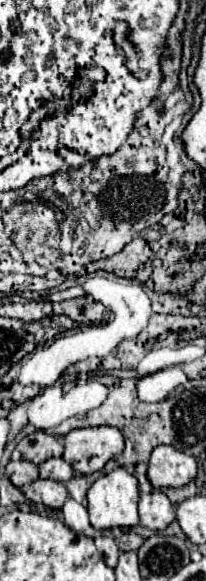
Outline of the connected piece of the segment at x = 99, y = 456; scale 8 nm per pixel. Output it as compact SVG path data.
M78 428L64 436L62 458L80 474L92 474L104 468L104 464L122 452L124 438L118 428Z

